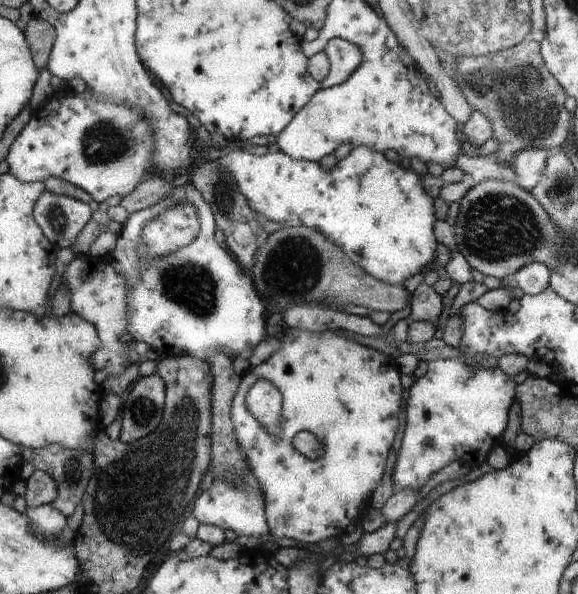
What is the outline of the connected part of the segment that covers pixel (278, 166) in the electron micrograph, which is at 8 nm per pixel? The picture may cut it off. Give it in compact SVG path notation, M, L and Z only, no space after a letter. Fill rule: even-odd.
M367 146L353 148L349 156L339 160L329 172L325 172L319 163L295 160L284 152L262 156L239 150L218 153L221 172L233 176L239 192L245 196L253 212L263 220L282 224L283 229L306 226L321 232L321 236L337 244L355 266L365 270L375 280L391 286L403 286L406 280L422 273L425 267L434 267L438 255L438 242L434 235L437 222L434 199L425 192L421 184L422 176L411 167L406 169L397 162L389 161L383 153L369 150Z

